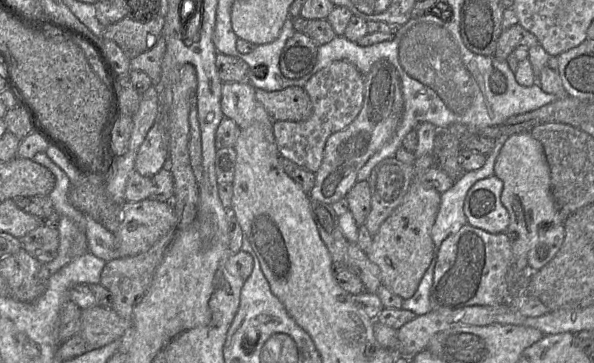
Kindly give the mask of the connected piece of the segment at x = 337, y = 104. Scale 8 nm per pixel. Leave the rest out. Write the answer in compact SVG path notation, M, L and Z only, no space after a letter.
M334 61L311 77L303 88L312 103L311 116L300 122L274 121L273 132L281 157L316 173L328 137L345 129L359 114L364 99L364 77L351 63Z

